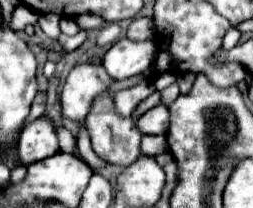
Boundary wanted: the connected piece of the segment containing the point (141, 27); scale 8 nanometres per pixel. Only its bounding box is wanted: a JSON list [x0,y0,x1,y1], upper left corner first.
[127,17,155,39]

